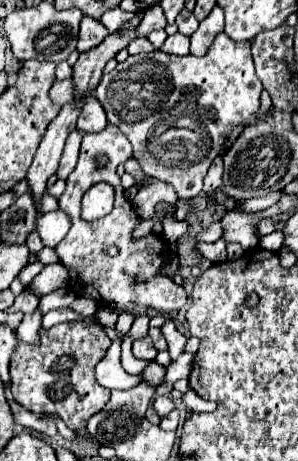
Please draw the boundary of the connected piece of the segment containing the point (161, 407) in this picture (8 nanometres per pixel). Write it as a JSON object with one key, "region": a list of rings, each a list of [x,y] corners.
{"region":[[[156,396],[156,400],[154,400],[152,404],[154,404],[156,414],[158,414],[160,418],[168,416],[168,414],[174,410],[174,402],[172,402],[170,398],[166,398],[166,396]]]}

